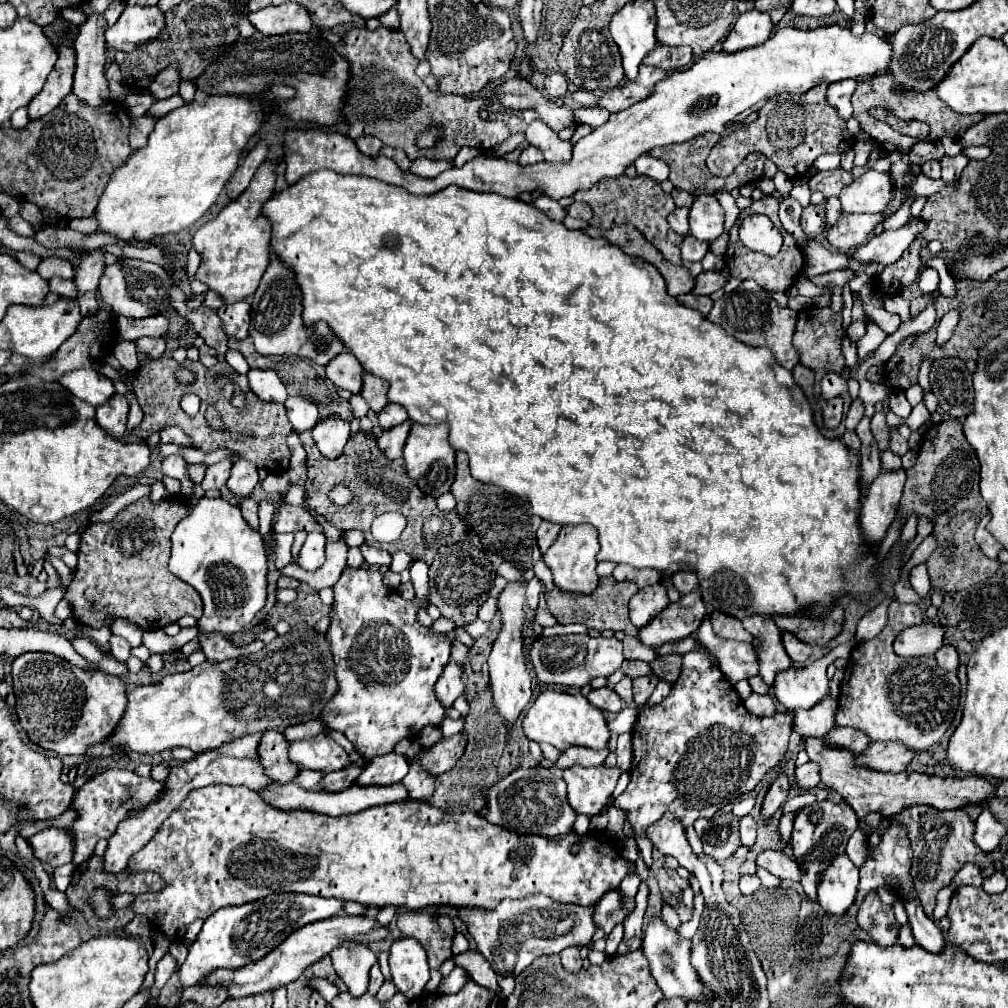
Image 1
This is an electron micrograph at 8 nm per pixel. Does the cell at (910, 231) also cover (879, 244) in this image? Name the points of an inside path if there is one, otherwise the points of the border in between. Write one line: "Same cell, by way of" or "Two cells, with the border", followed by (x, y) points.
Same cell, by way of (894, 238)

